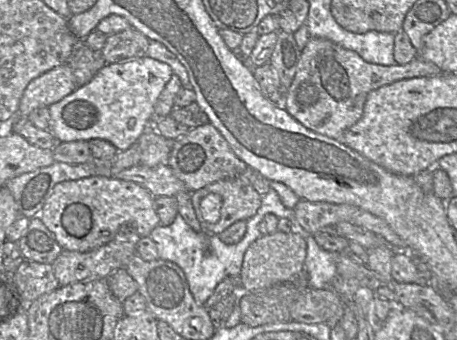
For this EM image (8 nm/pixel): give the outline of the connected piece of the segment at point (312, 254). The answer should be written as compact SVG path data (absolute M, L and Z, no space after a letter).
M306 235L306 241L305 269L309 286L315 289L333 289L333 282L339 277L335 254L321 248L313 235Z

